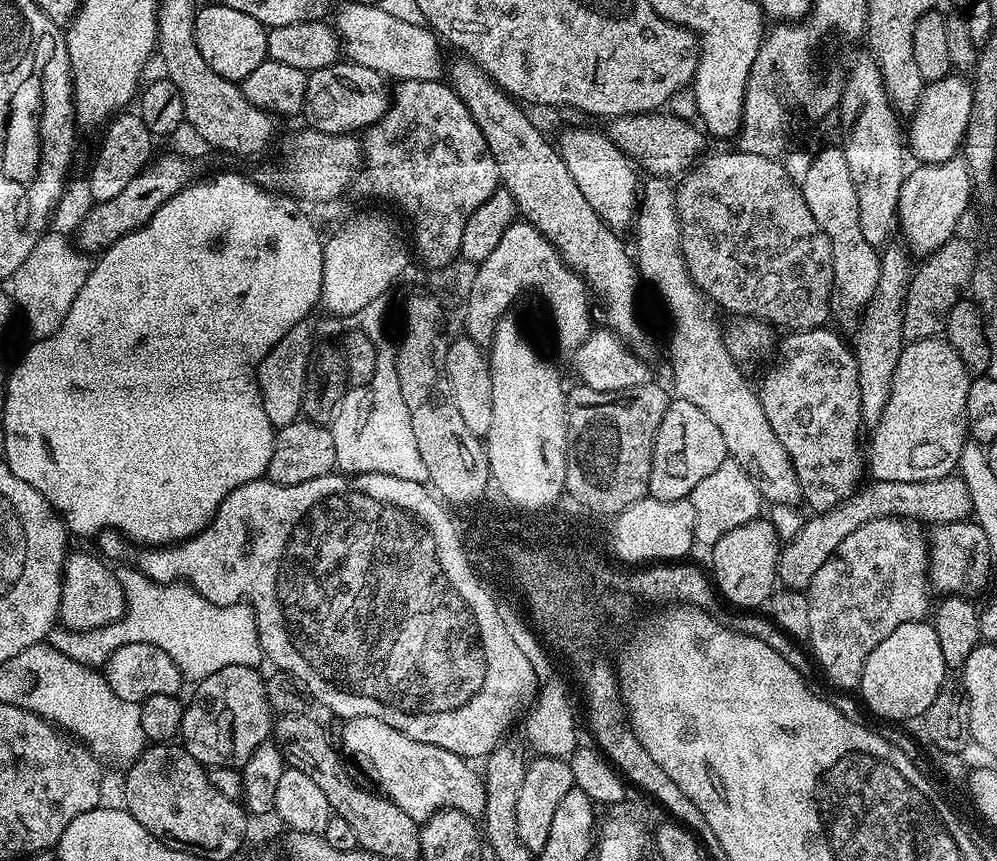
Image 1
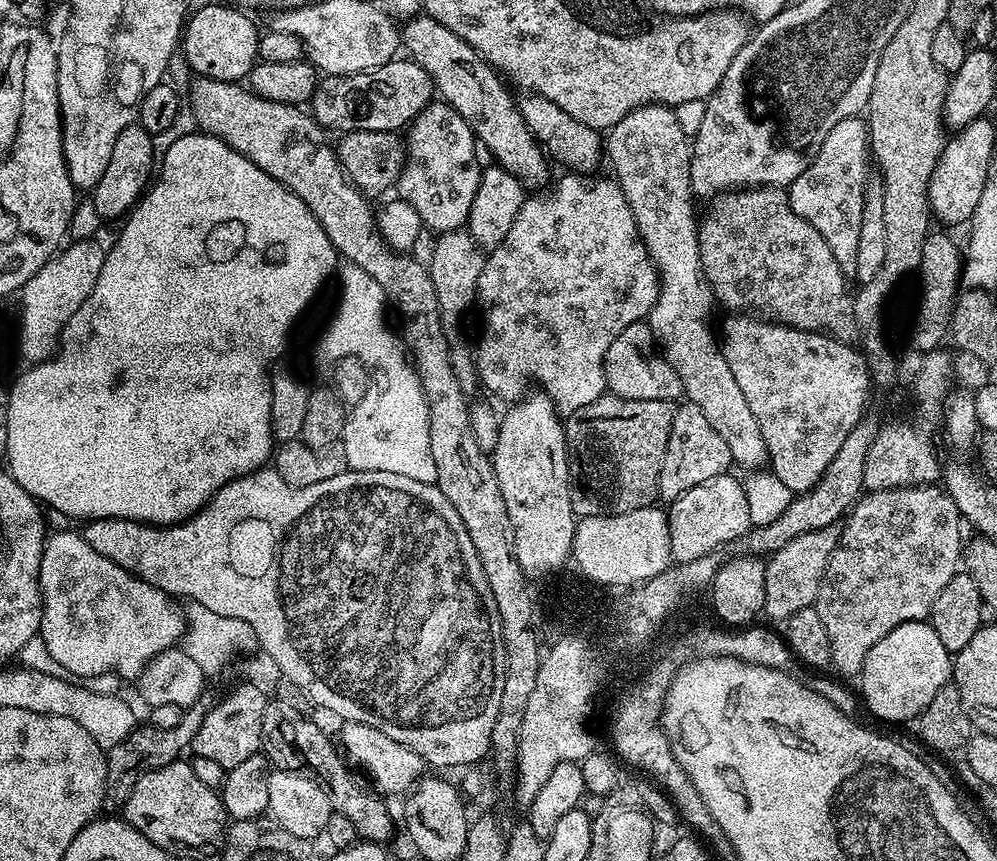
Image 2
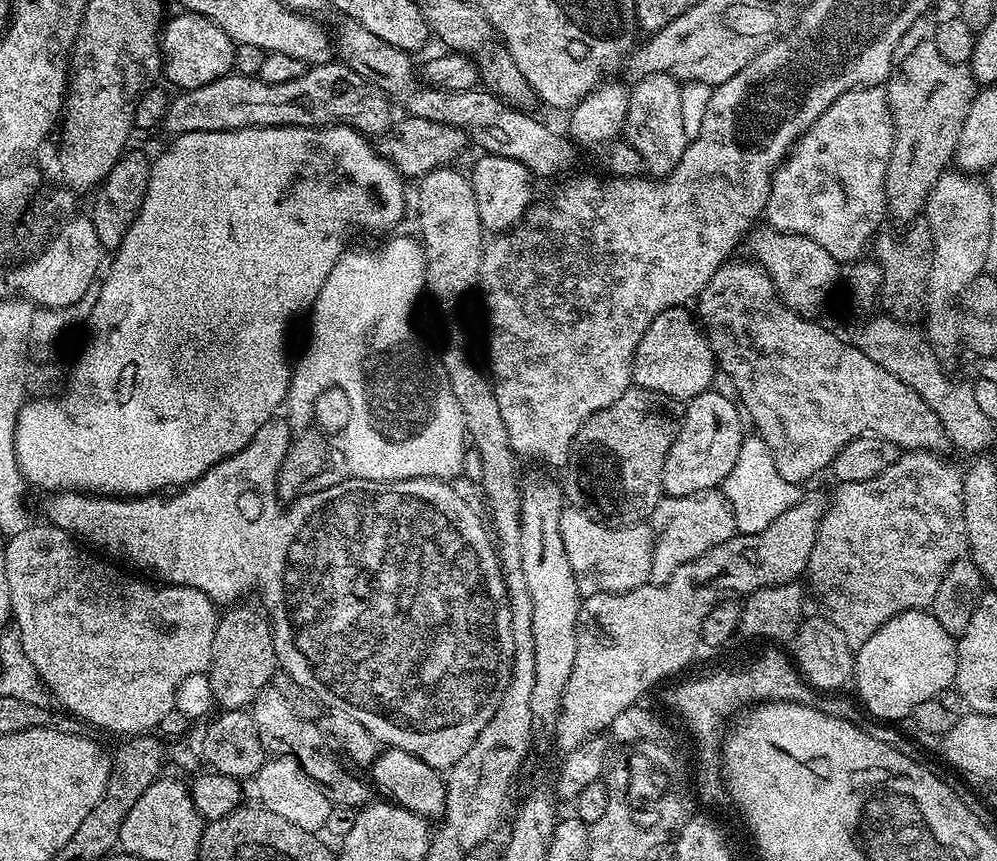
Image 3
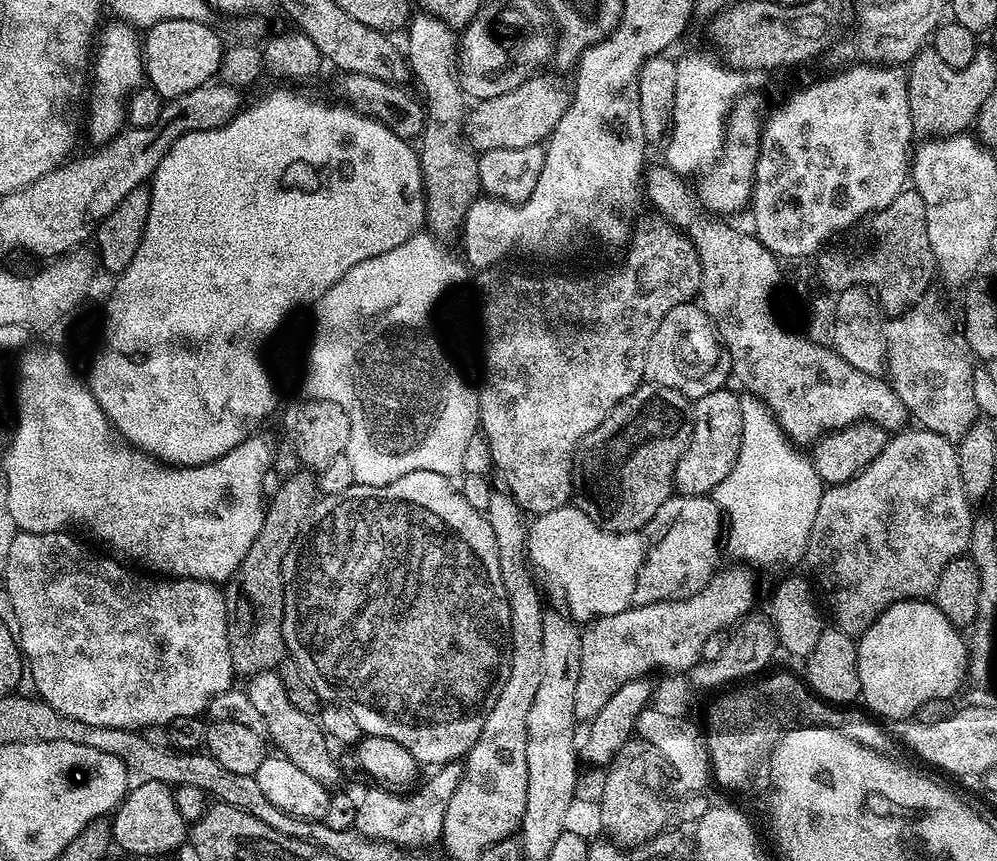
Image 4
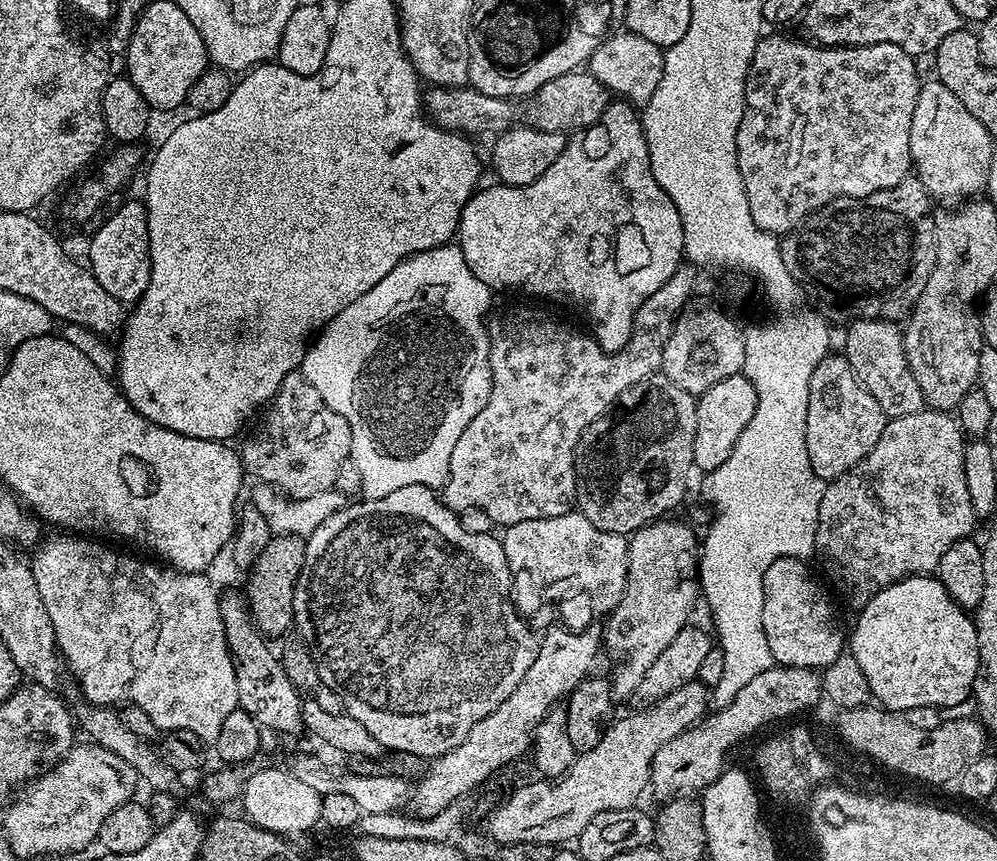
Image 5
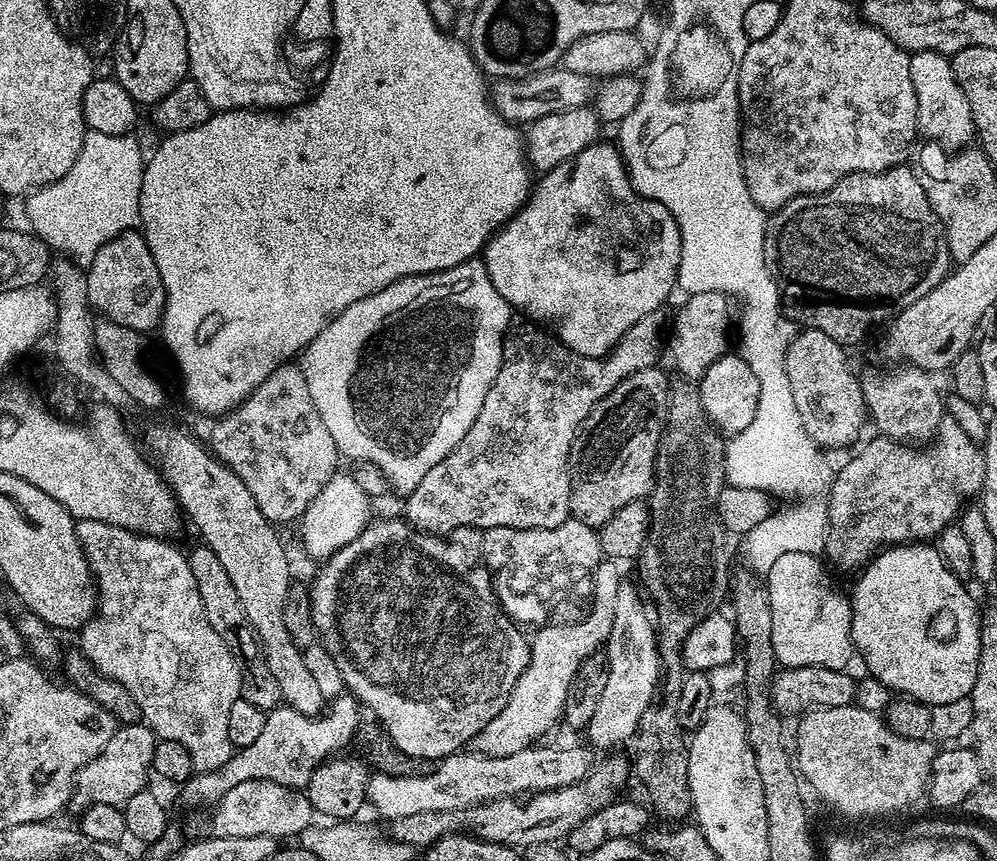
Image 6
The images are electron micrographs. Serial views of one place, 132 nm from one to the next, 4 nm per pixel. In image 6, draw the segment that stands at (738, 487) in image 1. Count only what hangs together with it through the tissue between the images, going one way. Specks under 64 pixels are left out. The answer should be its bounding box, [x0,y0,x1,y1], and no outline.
[586,583,662,749]

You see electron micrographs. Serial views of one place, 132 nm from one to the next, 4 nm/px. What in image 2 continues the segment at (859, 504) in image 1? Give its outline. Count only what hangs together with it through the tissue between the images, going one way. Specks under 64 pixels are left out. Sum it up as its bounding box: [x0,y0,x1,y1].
[764,526,841,622]

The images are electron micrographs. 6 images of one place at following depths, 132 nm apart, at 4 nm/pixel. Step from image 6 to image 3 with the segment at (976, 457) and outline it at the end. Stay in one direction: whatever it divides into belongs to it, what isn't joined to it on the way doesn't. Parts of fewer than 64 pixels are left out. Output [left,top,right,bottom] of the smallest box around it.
[806,451,968,650]

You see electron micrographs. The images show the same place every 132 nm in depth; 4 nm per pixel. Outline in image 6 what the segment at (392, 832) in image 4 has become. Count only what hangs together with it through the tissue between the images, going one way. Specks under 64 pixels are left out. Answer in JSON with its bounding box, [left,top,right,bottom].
[474,559,622,758]

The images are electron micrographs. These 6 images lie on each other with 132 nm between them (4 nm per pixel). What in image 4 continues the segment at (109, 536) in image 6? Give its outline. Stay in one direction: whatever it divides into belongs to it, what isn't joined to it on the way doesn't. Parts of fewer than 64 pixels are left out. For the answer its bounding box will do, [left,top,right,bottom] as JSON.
[2,531,234,730]

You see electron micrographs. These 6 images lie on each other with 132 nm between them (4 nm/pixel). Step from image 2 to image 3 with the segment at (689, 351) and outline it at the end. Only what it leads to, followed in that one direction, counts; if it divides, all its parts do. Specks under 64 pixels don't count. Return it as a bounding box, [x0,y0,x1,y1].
[623,72,690,178]

